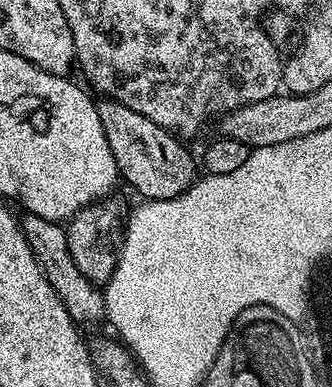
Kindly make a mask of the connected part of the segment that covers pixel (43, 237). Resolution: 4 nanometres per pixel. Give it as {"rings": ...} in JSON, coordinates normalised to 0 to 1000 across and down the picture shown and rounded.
{"rings":[[[75,550],[60,563],[63,594],[117,680],[117,690],[136,705],[136,716],[154,731],[166,762],[202,793],[214,824],[232,832],[235,842],[280,840],[289,829],[313,832],[316,814],[316,760],[277,726],[226,690],[226,669],[214,669],[214,649],[202,638],[202,612],[196,607],[199,584],[193,579],[117,566],[117,556]]]}

